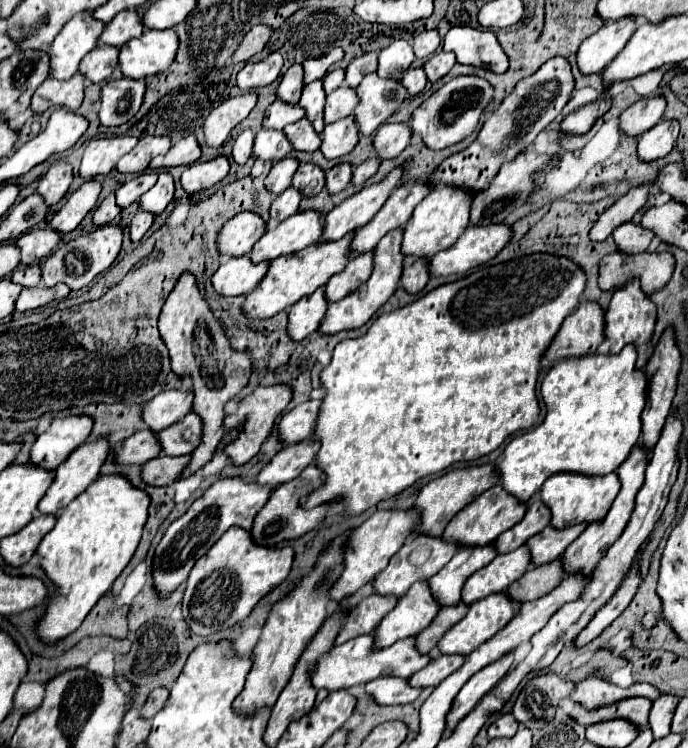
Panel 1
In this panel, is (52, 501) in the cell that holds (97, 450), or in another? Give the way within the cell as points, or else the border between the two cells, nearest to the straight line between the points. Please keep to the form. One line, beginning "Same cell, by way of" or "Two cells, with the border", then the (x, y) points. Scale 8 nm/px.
Same cell, by way of (60, 493)

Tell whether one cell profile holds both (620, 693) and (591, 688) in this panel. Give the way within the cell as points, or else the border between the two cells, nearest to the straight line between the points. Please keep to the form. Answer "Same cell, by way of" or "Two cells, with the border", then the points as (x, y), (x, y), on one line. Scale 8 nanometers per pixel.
Same cell, by way of (605, 688)

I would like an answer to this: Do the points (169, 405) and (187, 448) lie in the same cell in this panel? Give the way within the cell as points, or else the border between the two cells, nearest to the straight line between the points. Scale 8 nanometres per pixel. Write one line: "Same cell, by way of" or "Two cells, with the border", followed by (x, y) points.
Two cells, with the border (157, 433), (166, 427), (172, 426), (178, 419), (183, 418), (183, 416), (192, 411)

